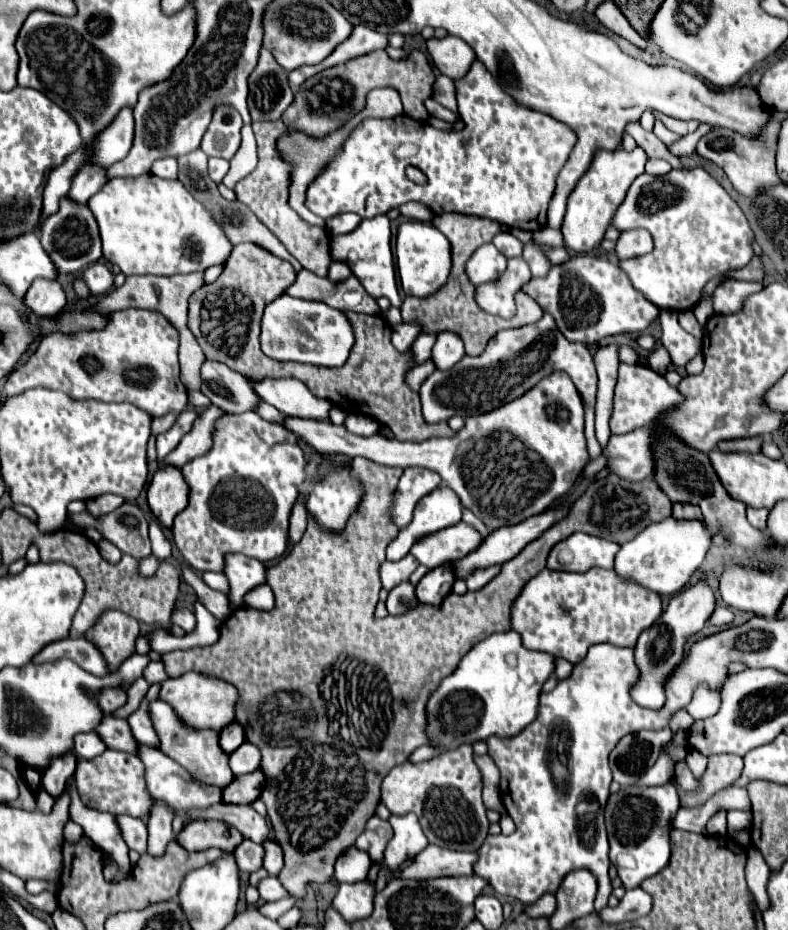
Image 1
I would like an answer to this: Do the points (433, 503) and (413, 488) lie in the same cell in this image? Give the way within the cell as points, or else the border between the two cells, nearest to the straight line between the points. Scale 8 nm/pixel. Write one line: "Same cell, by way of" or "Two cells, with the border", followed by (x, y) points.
Two cells, with the border (400, 528), (405, 528), (411, 523), (418, 502), (442, 484)

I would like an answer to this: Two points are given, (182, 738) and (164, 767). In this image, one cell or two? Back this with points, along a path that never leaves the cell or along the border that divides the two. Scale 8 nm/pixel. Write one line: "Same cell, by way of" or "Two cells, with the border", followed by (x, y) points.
Two cells, with the border (158, 748), (167, 757), (174, 759), (183, 769), (186, 769), (195, 781), (206, 783), (208, 786), (222, 788)

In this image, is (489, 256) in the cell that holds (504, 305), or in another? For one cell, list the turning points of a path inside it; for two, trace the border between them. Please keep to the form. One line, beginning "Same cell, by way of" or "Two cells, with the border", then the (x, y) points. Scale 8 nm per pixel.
Two cells, with the border (476, 286), (482, 285), (483, 283), (489, 281), (494, 281), (495, 279), (497, 279), (497, 277), (500, 277), (505, 272), (508, 260)

